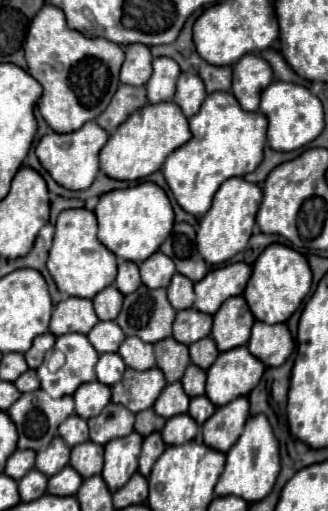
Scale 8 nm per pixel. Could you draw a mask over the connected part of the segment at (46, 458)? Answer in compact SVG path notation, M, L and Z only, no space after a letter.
M55 436L55 440L49 444L47 450L37 452L35 468L45 476L53 476L55 472L59 472L69 464L69 456L71 456L69 446L63 442L61 436Z

